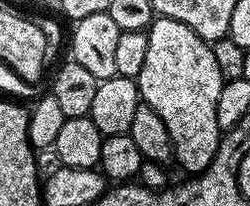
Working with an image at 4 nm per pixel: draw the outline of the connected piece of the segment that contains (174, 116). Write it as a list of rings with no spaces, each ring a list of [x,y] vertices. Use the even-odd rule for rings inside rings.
[[[156,18],[147,28],[149,50],[137,80],[142,102],[161,117],[168,129],[174,162],[194,177],[210,165],[219,148],[221,132],[217,125],[217,97],[224,85],[212,44],[206,43],[189,25],[172,19]]]

